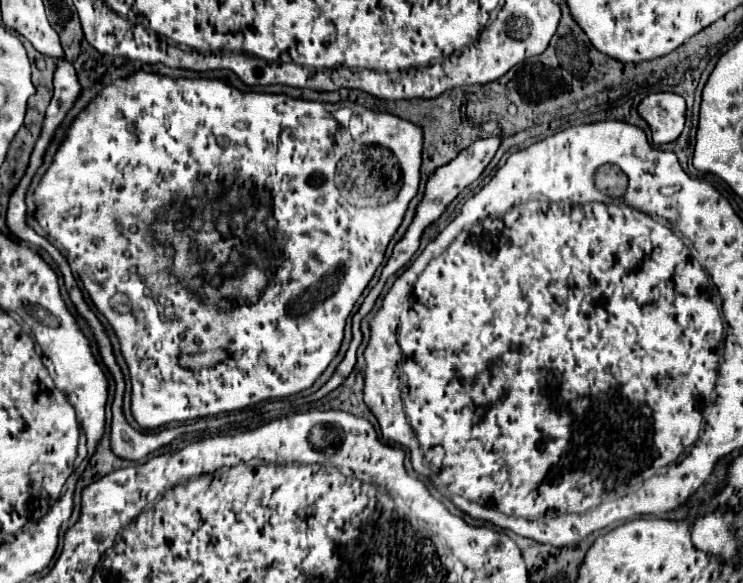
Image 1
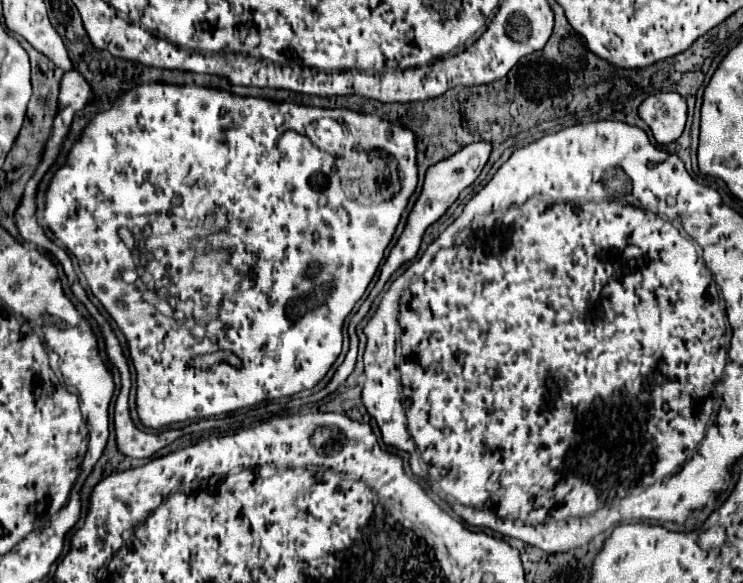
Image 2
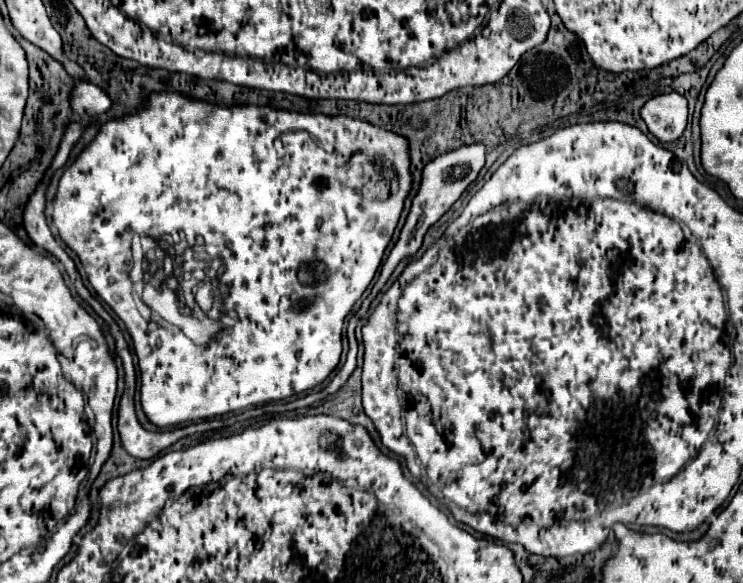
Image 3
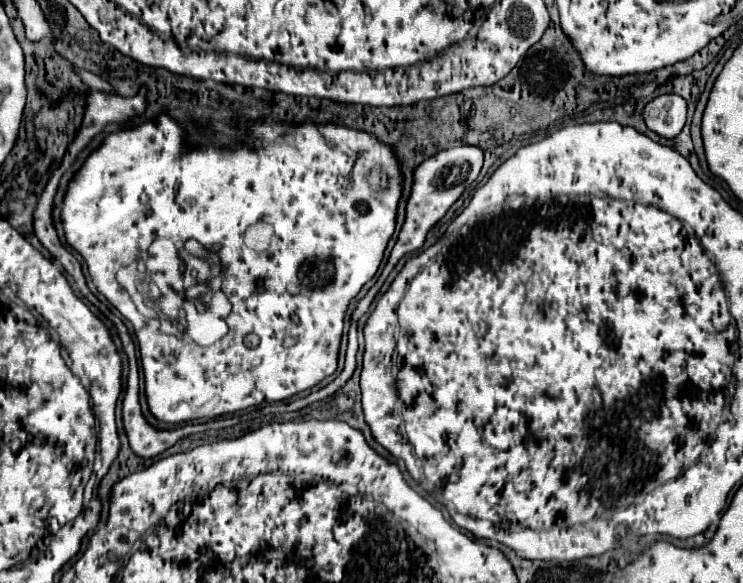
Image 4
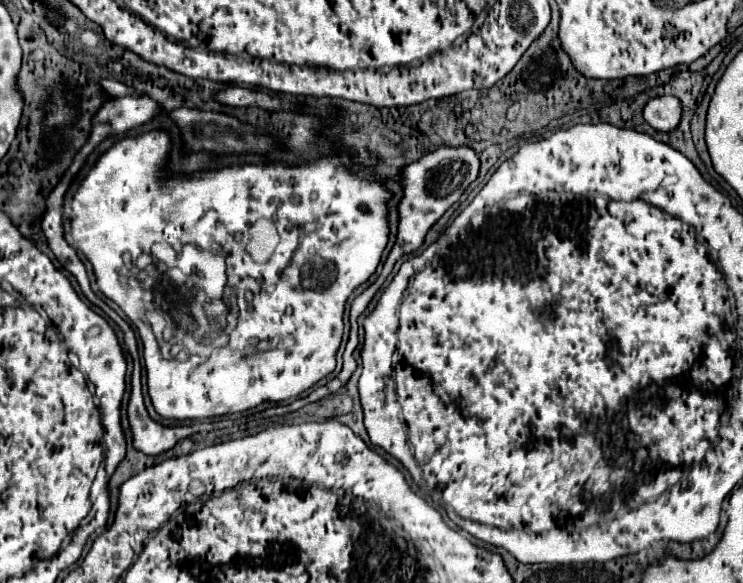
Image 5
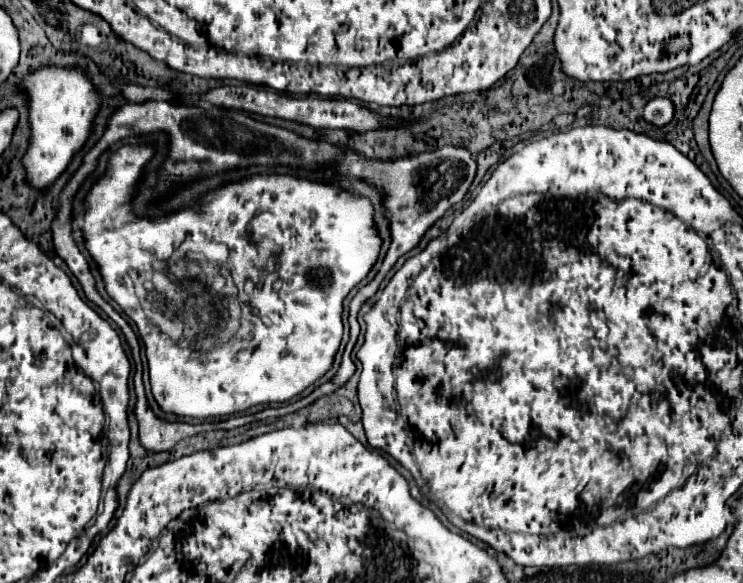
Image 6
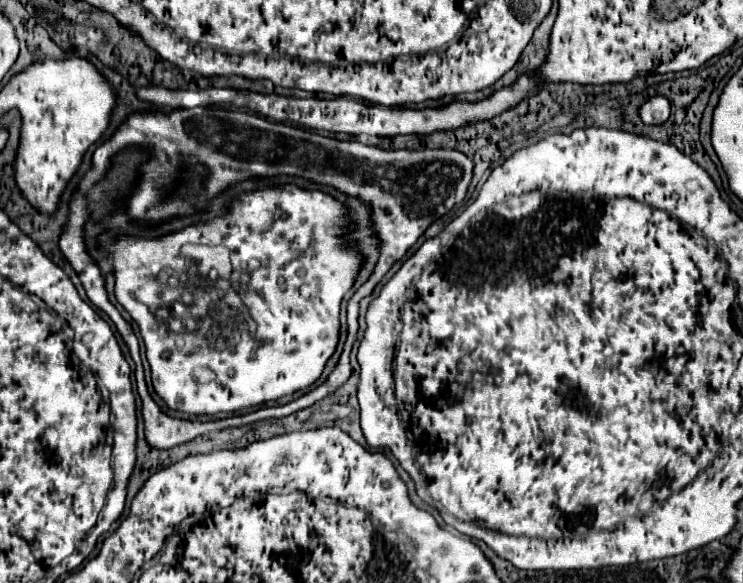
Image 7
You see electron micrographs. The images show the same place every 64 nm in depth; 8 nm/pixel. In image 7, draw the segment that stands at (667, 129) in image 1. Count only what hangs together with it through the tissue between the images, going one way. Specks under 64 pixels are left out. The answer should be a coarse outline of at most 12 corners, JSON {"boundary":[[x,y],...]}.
{"boundary":[[654,96],[640,106],[644,124],[664,124],[670,102]]}

